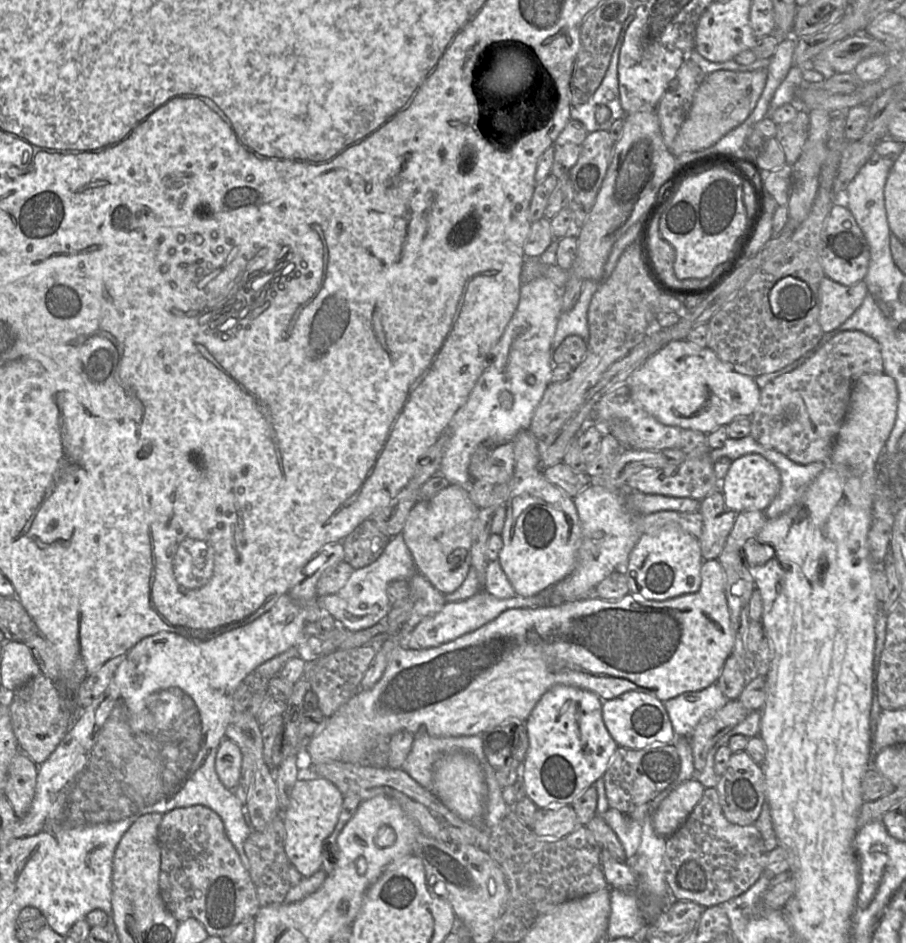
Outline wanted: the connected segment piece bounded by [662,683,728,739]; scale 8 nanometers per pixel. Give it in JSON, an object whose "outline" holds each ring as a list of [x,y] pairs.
{"outline":[[[717,683],[702,690],[682,693],[674,698],[662,701],[670,719],[674,733],[687,737],[707,712],[723,707],[728,699]]]}

